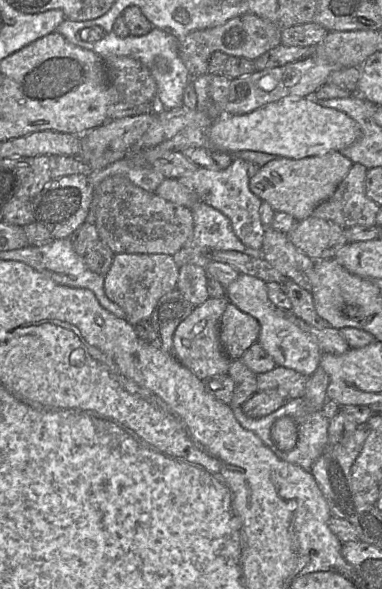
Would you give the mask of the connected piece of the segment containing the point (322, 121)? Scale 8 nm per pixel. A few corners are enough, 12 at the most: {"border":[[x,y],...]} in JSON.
{"border":[[309,96],[219,116],[209,145],[290,159],[340,152],[360,135]]}

